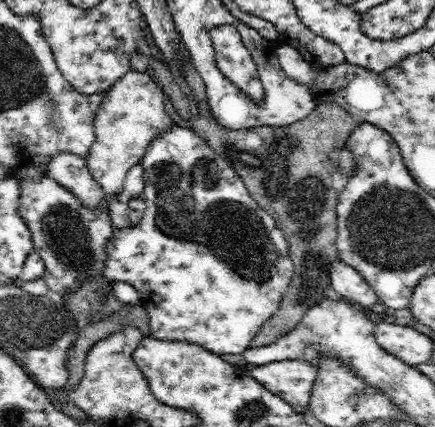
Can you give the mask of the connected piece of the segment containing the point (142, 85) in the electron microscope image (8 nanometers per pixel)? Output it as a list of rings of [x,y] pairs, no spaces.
[[[132,68],[107,90],[106,100],[94,119],[96,140],[85,158],[91,175],[106,196],[123,190],[125,174],[141,162],[154,138],[163,135],[174,123],[166,113],[164,95],[163,88],[154,81],[150,71],[140,72]]]

